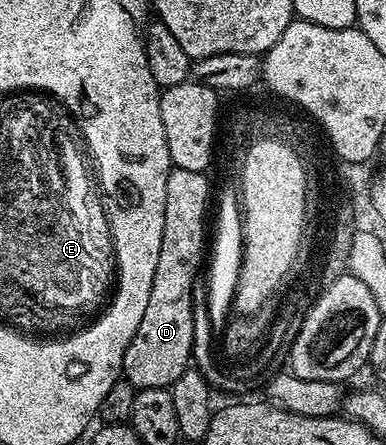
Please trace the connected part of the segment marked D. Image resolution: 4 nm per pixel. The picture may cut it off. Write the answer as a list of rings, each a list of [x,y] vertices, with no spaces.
[[[187,168],[170,169],[167,176],[167,204],[159,265],[155,268],[155,280],[151,280],[151,296],[147,300],[143,320],[139,320],[139,328],[135,328],[131,344],[127,344],[121,365],[124,381],[130,382],[136,391],[173,386],[194,361],[192,288],[202,273],[203,259],[207,254],[205,221],[210,221],[211,210],[204,206],[204,202],[206,194],[211,191],[209,177],[208,173],[187,172]]]

